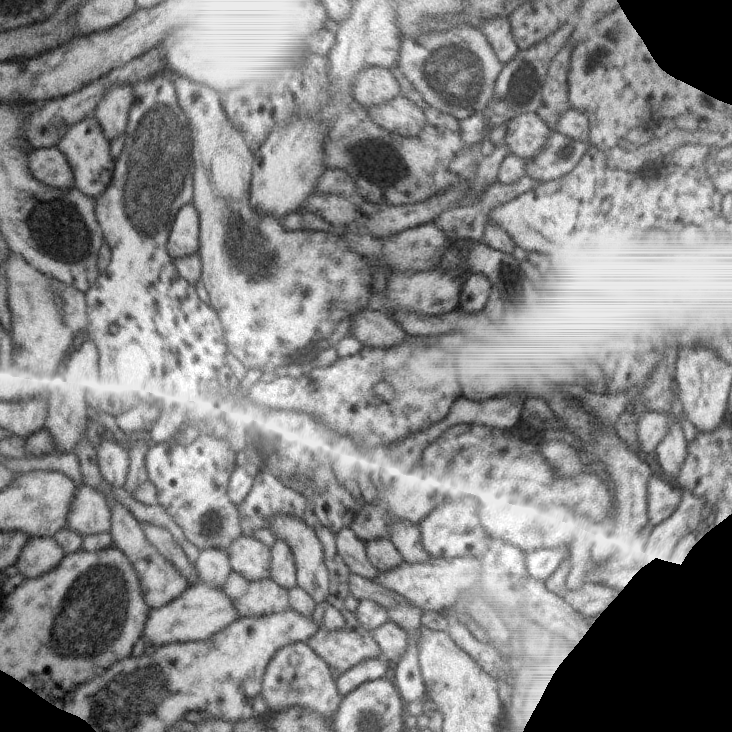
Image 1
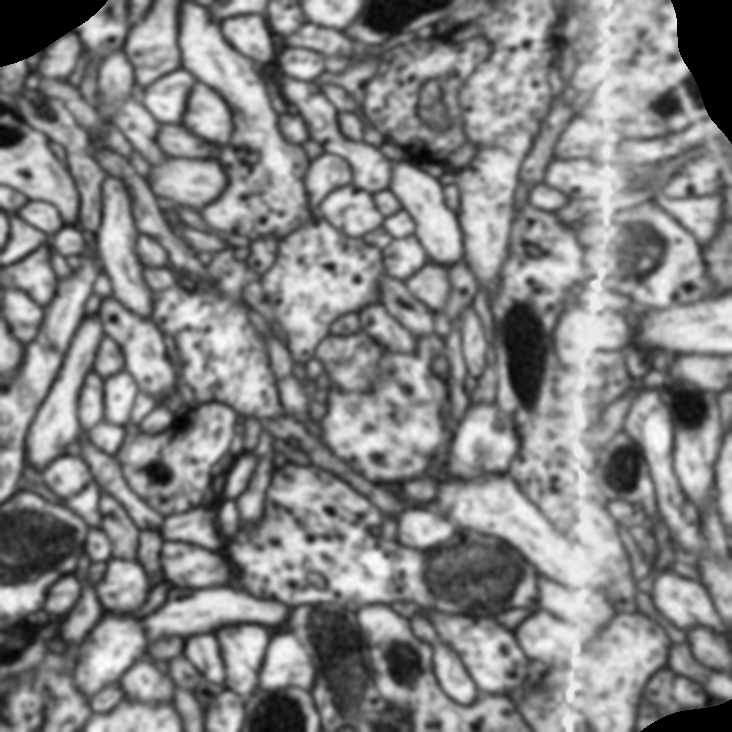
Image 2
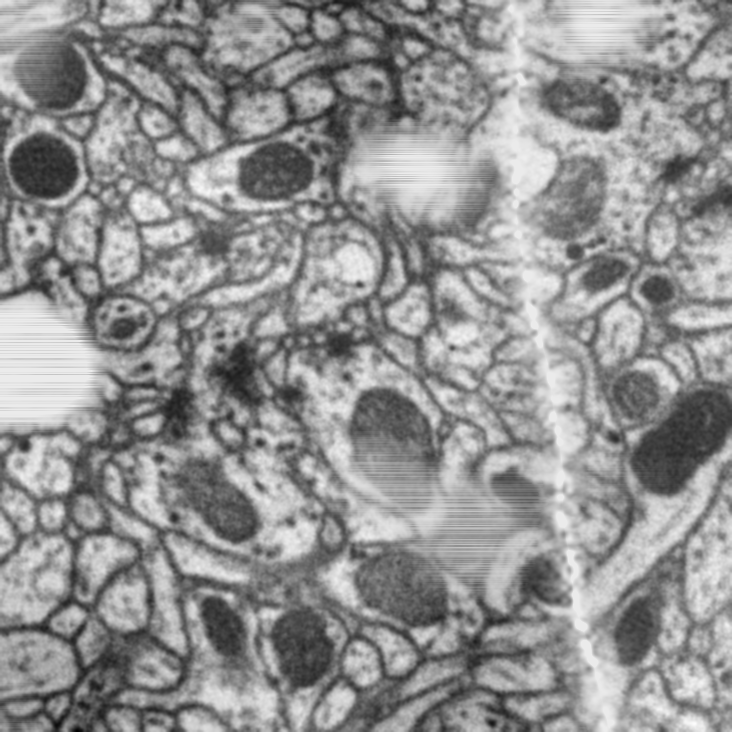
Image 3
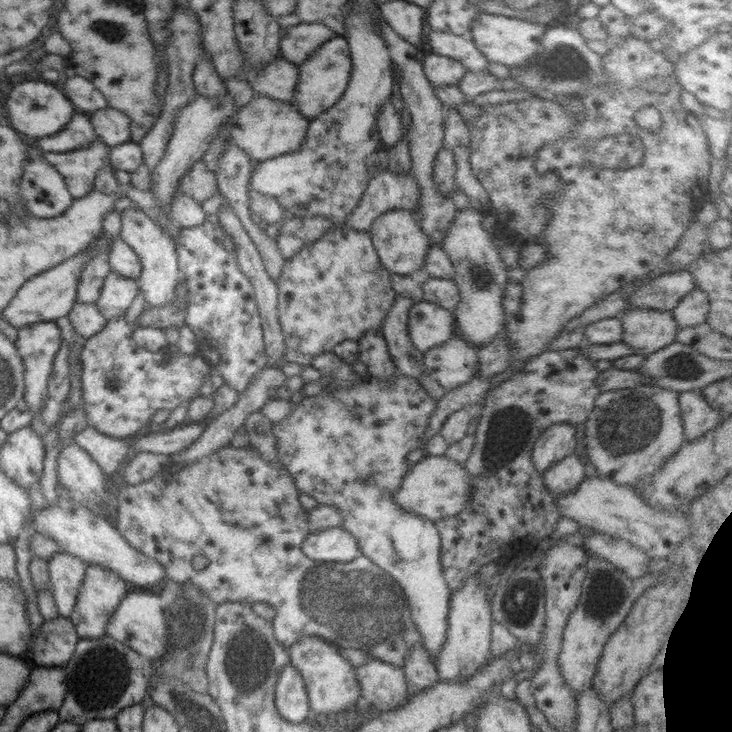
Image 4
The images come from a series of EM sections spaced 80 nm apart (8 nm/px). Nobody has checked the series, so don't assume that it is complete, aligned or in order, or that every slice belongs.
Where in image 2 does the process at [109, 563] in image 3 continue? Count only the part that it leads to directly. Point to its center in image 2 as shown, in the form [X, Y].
[200, 650]

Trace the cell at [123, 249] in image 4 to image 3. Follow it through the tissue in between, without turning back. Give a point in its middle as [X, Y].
[159, 237]

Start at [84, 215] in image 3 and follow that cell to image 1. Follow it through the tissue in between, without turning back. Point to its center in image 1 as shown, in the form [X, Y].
[263, 596]

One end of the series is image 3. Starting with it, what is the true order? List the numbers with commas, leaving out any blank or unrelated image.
3, 1, 4, 2

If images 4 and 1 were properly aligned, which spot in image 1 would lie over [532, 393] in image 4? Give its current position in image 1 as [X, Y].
[431, 172]

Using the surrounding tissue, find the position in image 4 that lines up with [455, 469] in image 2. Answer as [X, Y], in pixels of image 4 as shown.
[383, 504]

